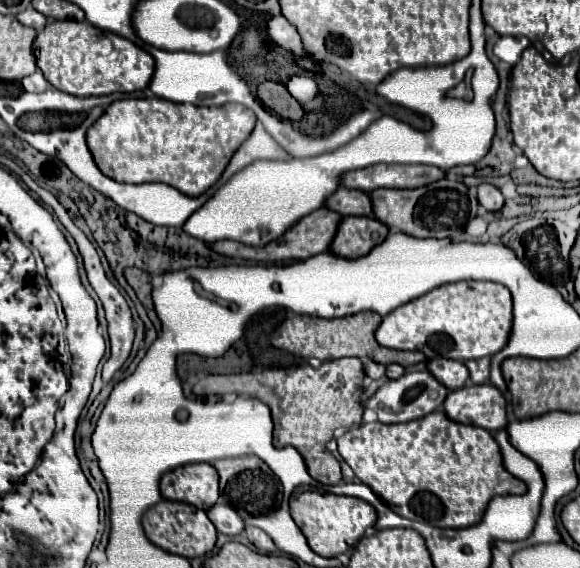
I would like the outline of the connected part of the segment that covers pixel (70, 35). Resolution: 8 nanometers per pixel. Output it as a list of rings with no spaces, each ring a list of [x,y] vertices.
[[[50,21],[36,37],[36,63],[52,87],[76,97],[142,91],[154,73],[152,55],[86,21]]]

